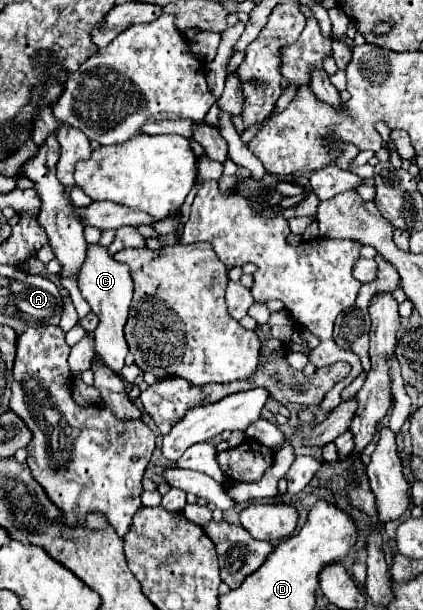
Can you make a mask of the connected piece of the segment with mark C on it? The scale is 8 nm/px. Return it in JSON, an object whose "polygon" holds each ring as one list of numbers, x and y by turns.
{"polygon":[[92,243,86,249,86,263,82,267,82,279,78,279,78,287,84,295,84,299,90,303,92,311,100,317,100,325,94,331,94,347,96,357,106,363,110,369,120,373,124,367,124,359,128,355,128,343,124,339,124,323,128,317,128,307,132,299,132,277,130,267,118,263,106,247]]}

